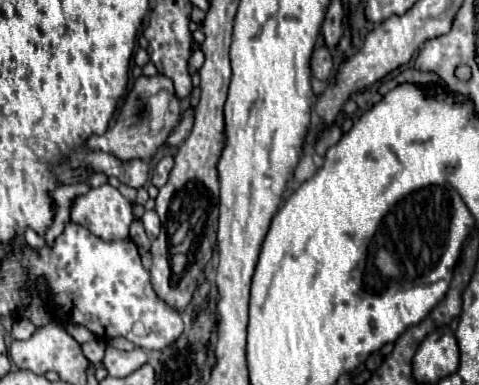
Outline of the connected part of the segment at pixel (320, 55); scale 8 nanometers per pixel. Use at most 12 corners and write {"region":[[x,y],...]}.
{"region":[[317,48],[311,56],[313,76],[329,80],[333,58],[329,48]]}

